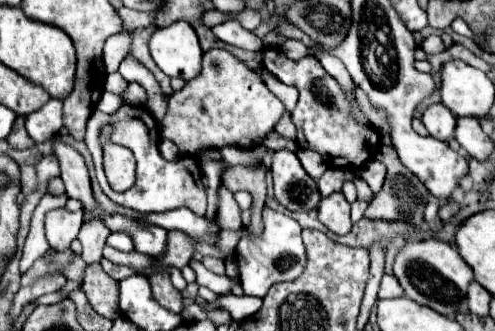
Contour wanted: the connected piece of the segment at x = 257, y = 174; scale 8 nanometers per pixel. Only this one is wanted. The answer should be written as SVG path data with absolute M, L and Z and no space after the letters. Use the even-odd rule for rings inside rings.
M244 165L230 167L222 175L222 183L232 193L236 193L240 189L246 189L252 193L252 197L254 197L252 219L242 229L248 229L252 233L262 233L262 209L264 209L264 199L266 199L266 171L264 171L264 167L262 165L254 167L254 169L248 169Z

